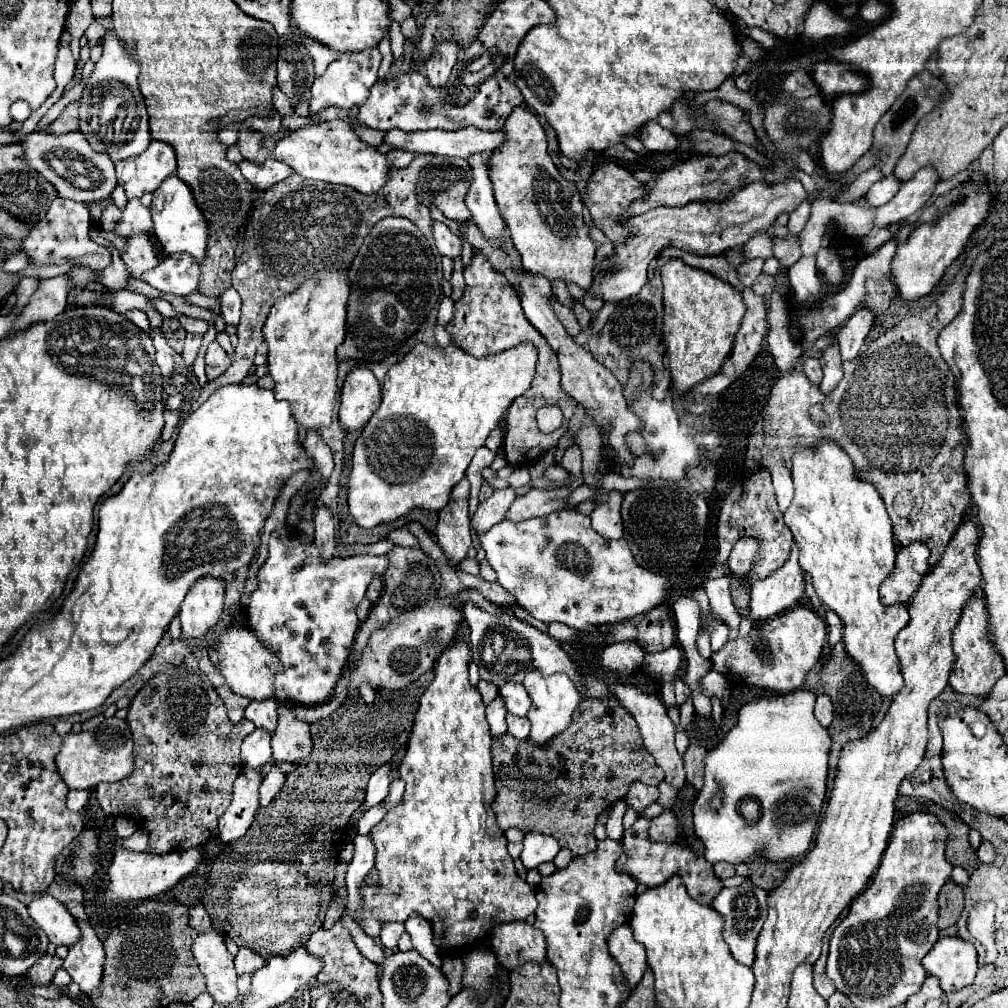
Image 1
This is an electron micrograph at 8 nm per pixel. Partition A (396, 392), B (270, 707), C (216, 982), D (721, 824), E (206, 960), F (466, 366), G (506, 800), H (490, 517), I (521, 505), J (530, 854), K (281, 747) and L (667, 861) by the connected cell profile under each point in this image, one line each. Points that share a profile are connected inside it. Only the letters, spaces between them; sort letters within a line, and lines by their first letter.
A F
B
C E
D
G
H
I
J
K
L

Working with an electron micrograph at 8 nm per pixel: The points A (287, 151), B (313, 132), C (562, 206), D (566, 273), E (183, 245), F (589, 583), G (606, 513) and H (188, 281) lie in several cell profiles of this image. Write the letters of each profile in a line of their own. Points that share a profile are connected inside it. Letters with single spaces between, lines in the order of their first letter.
A B
C D
E
F
G
H

